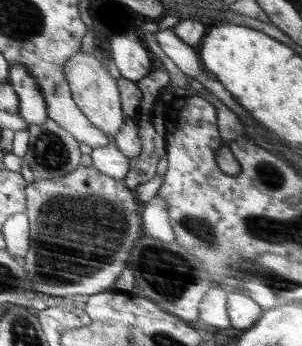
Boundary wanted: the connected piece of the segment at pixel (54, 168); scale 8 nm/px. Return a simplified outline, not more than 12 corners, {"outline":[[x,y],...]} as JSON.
{"outline":[[49,118],[24,159],[38,180],[79,169],[81,142]]}

